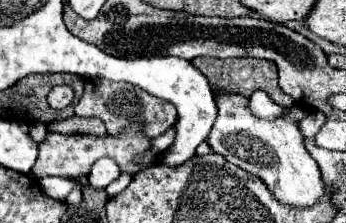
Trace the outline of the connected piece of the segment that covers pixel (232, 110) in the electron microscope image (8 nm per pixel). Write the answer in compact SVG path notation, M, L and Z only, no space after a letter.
M215 92L217 120L211 128L211 150L227 158L231 164L259 176L267 188L285 204L291 206L311 206L323 194L323 178L319 166L309 156L299 122L309 114L307 110L293 106L289 116L279 116L273 120L257 118L249 110L249 96Z

